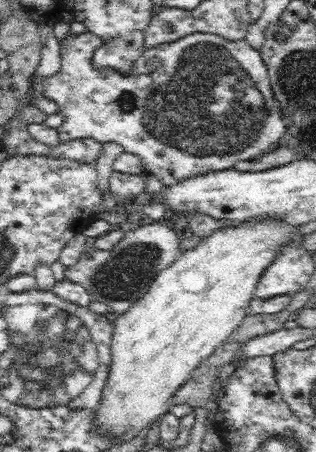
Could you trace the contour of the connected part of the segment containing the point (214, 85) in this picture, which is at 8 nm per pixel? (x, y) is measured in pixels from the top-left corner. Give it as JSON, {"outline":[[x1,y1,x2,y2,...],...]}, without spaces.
{"outline":[[69,32,63,42,61,48,61,65,60,70,50,78,41,78,33,80,33,100,38,98,47,98,53,100,58,107,57,113,65,118,65,123,57,128,59,133,59,141,69,142,81,138,93,138,95,141,100,142,116,142,124,148,124,152,139,155,142,158,143,166,146,172,154,174,161,183,166,186,171,186,179,182,179,179,191,178,195,175,202,175,209,171,219,171,231,169,233,164,241,162,241,160,253,160,260,157,261,154,270,153,278,146,278,142,286,136,288,128,284,124,281,114,276,110,276,101,271,89,271,82,268,76,267,66,261,57,260,50,252,48,245,39,238,41,225,40,221,35,211,33,193,33,179,40,163,43,160,46,146,49,139,59,134,63,137,75,147,74,151,77,153,83,147,88,137,88,133,83,128,84,120,83,120,72,114,69,93,69,92,58,98,46,98,38,95,33,84,32,83,34,73,34]]}

